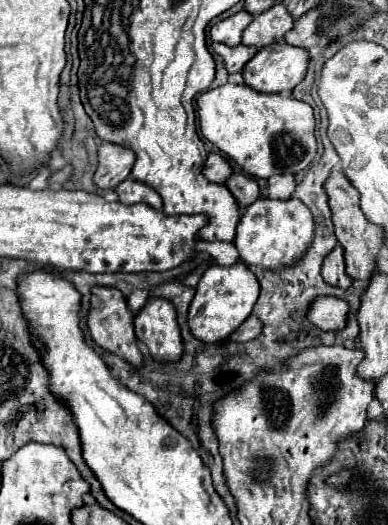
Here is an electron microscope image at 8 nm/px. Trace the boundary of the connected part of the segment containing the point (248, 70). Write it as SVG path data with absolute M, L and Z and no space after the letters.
M273 42L261 48L243 68L243 80L257 92L293 90L307 74L309 54L305 48L293 48L285 42Z

